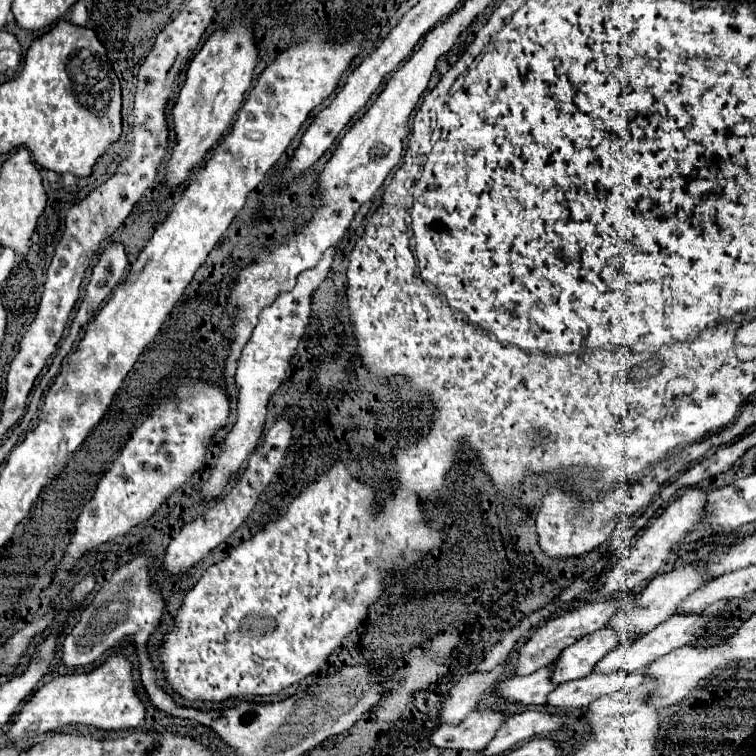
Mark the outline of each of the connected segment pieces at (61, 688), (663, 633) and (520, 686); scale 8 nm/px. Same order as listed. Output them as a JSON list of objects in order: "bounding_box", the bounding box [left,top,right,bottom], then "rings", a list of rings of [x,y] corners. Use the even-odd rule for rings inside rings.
[{"bounding_box":[7,652,145,740],"rings":[[[119,652],[89,674],[71,672],[65,676],[55,676],[51,682],[43,684],[19,710],[15,722],[7,730],[7,738],[13,740],[17,734],[25,732],[47,734],[61,730],[63,726],[87,726],[107,732],[121,732],[137,728],[143,720],[145,708],[135,694],[131,664]]]},{"bounding_box":[595,614,711,674],"rings":[[[691,614],[687,618],[675,618],[675,616],[671,616],[667,622],[655,626],[651,632],[639,636],[635,642],[627,642],[627,644],[615,646],[611,652],[605,654],[605,658],[601,658],[597,662],[595,672],[613,674],[613,672],[633,672],[633,670],[641,670],[641,668],[649,666],[653,660],[669,654],[671,650],[689,644],[693,638],[697,638],[701,634],[701,630],[705,630],[709,626],[709,622],[711,622],[709,618],[703,618],[699,614]]]},{"bounding_box":[495,666,555,706],"rings":[[[551,666],[541,668],[529,676],[505,678],[495,686],[495,696],[505,702],[521,704],[521,706],[545,704],[547,694],[551,690],[555,690],[555,686],[551,686],[549,678],[551,678]]]}]

